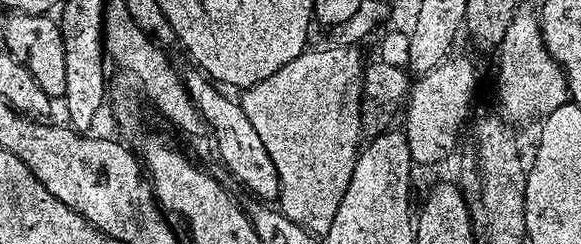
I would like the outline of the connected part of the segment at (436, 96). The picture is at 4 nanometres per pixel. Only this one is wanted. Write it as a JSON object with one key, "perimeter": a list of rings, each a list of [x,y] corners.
{"perimeter":[[[455,56],[419,77],[415,81],[417,84],[412,90],[412,97],[408,100],[408,113],[404,116],[402,131],[408,137],[412,158],[417,165],[436,164],[446,159],[448,152],[455,153],[461,139],[460,127],[464,119],[465,124],[469,119],[468,107],[476,92],[476,68],[466,57]]]}

